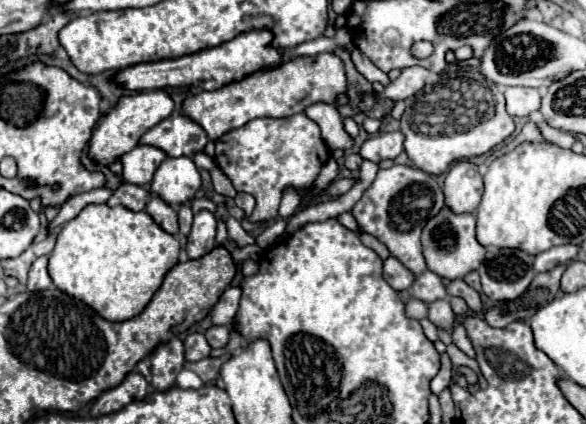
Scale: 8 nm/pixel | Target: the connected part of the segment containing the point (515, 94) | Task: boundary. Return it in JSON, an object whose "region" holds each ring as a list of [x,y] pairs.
{"region":[[[506,88],[504,96],[510,116],[528,116],[540,108],[540,92],[536,88]]]}

